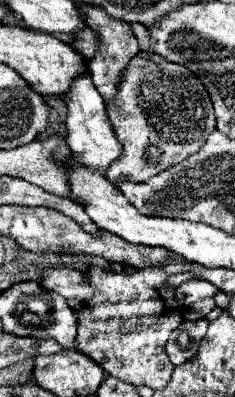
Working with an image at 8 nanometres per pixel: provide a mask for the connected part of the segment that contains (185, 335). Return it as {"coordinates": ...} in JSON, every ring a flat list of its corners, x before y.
{"coordinates":[[197,319,197,321,185,321,175,329,167,341,167,355,173,365,183,365,195,357,199,351,199,343,207,333,207,319]]}

